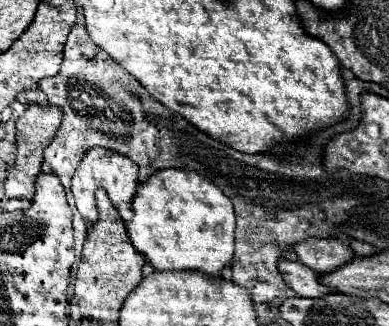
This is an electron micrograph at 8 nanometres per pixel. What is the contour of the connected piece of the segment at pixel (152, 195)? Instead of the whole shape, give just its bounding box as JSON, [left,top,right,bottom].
[127,169,235,275]

